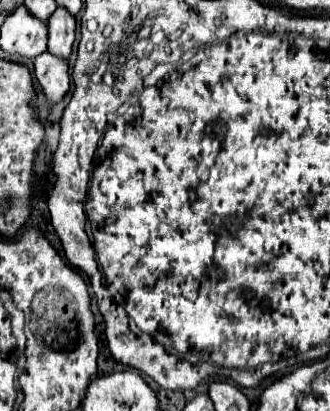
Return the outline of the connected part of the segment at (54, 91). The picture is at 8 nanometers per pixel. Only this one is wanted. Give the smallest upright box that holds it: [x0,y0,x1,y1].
[33,52,69,104]

